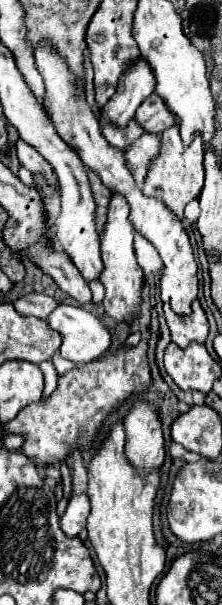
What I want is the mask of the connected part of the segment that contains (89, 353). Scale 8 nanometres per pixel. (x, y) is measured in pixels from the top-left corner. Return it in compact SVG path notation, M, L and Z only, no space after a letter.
M58 305L48 317L48 323L60 333L60 355L68 361L88 363L102 357L110 349L112 337L108 329L96 315L82 307Z

